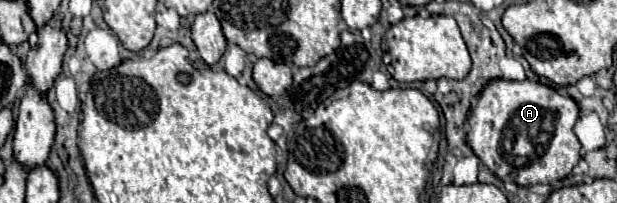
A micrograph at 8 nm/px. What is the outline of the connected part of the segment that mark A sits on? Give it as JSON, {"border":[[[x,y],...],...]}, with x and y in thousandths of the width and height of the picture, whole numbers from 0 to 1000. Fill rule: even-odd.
{"border":[[[801,389],[778,458],[759,586],[759,714],[778,773],[778,793],[810,882],[830,862],[843,921],[891,901],[898,882],[921,872],[940,793],[943,714],[927,645],[937,567],[937,507],[921,468],[908,468],[895,429],[856,389]],[[849,665],[856,665],[859,754],[846,754],[836,724],[840,685],[846,685]]]}

